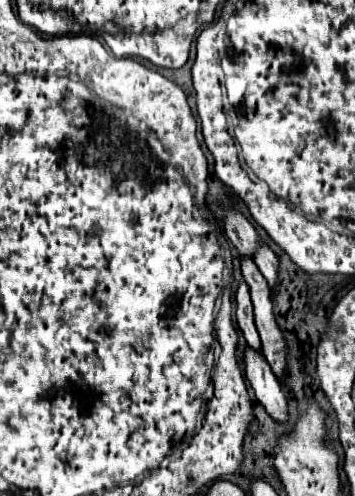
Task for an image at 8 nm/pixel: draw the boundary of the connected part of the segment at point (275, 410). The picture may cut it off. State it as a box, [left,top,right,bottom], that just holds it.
[244,348,288,424]

